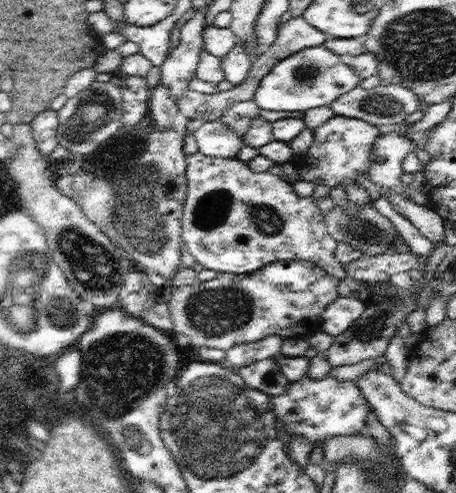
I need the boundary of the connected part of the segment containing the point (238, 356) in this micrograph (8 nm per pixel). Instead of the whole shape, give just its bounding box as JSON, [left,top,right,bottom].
[225,334,283,368]

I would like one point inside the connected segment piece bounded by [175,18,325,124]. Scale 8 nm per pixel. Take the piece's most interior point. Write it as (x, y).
(295, 35)

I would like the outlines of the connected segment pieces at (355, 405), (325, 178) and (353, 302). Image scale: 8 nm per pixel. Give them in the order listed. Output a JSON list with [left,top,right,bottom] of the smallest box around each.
[[271,374,373,450],[299,116,379,186],[319,298,367,338]]

